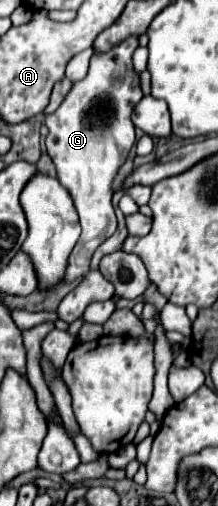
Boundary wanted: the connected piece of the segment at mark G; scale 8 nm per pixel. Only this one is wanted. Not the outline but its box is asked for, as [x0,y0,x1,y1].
[46,37,142,281]

